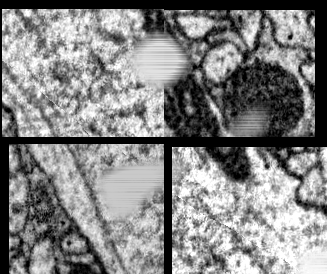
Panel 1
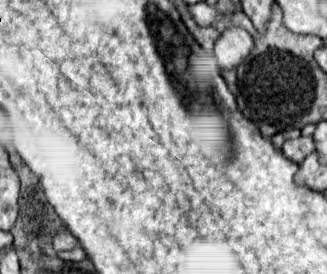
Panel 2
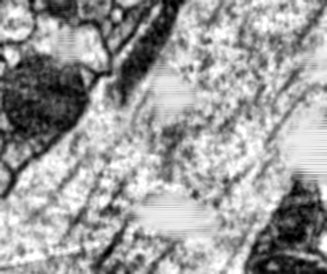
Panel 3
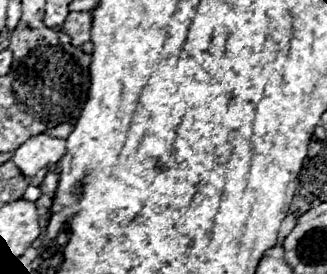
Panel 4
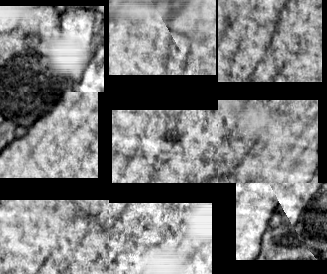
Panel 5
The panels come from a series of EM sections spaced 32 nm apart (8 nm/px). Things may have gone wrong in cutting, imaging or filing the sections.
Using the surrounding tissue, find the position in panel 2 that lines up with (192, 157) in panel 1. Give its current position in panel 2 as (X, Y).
(187, 146)

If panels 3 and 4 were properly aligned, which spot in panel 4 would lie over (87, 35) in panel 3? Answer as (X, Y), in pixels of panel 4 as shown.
(30, 156)

